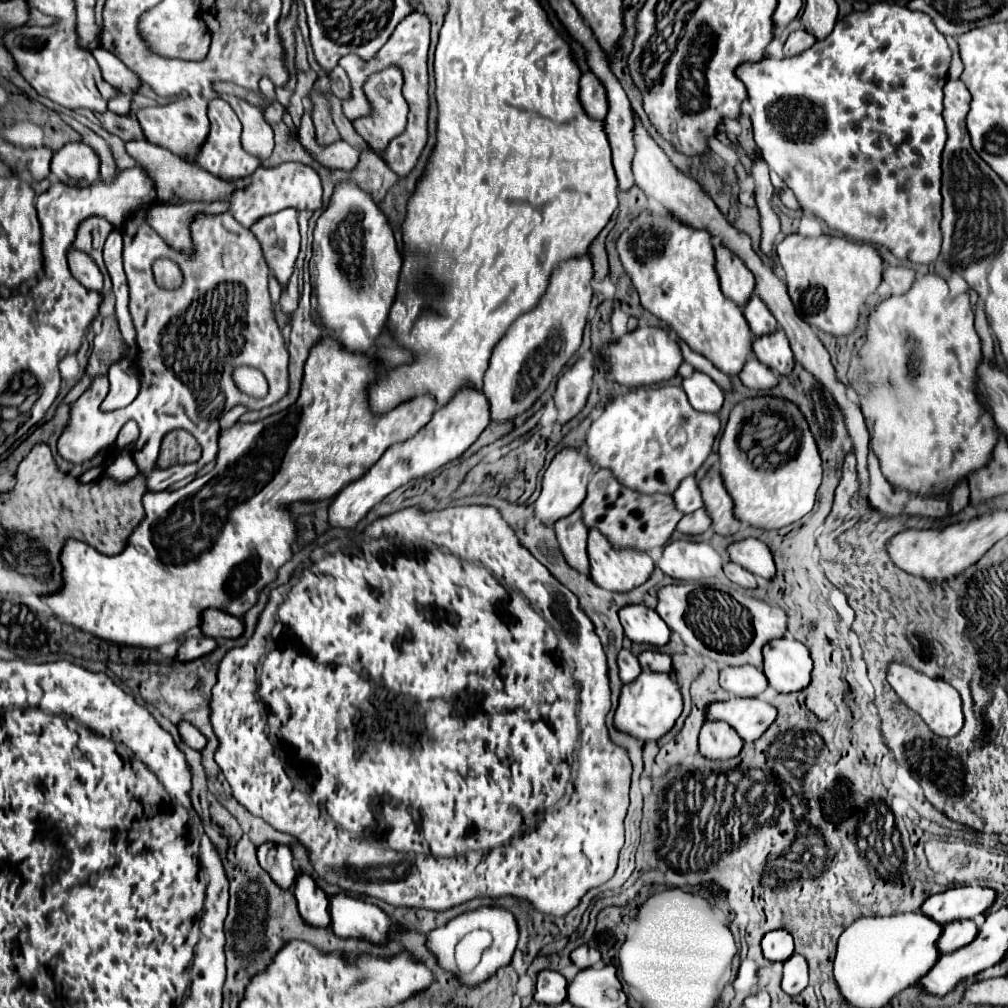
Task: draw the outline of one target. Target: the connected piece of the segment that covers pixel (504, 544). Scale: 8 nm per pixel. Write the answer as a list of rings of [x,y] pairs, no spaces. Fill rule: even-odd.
[[[470,505],[422,513],[418,507],[410,507],[374,523],[376,529],[372,525],[366,527],[366,535],[362,533],[356,537],[360,543],[356,543],[350,553],[348,549],[330,553],[304,569],[302,579],[290,589],[290,595],[287,595],[289,585],[273,589],[248,645],[226,653],[218,669],[218,683],[212,689],[210,703],[212,727],[220,739],[214,759],[238,803],[252,815],[262,817],[276,831],[296,837],[310,851],[318,875],[346,891],[366,893],[384,899],[390,905],[432,911],[446,911],[476,897],[510,895],[528,899],[538,911],[546,911],[548,915],[566,915],[566,911],[572,911],[580,903],[588,889],[606,883],[614,875],[618,853],[624,845],[624,815],[630,801],[628,789],[632,763],[626,751],[610,741],[604,723],[610,711],[610,687],[602,643],[598,635],[594,635],[590,619],[580,611],[576,597],[566,587],[558,585],[546,567],[518,543],[514,531],[510,531],[498,509]],[[412,543],[426,543],[426,547],[432,549],[414,549]],[[492,611],[502,625],[492,625]],[[260,665],[262,673],[258,677],[256,671]],[[574,751],[580,779],[574,779],[570,801],[558,809],[554,805],[562,799],[564,787],[570,781],[570,761]]]

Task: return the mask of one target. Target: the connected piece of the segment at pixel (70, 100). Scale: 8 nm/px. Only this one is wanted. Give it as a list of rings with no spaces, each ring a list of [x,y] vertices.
[[[18,27],[14,31],[8,31],[4,37],[6,47],[10,49],[12,57],[16,59],[16,65],[20,73],[26,77],[26,81],[44,97],[60,103],[68,109],[90,109],[96,113],[107,110],[110,99],[110,85],[102,79],[100,71],[94,75],[90,73],[90,67],[86,65],[88,57],[86,51],[76,41],[74,27],[70,31],[58,31],[58,27]]]

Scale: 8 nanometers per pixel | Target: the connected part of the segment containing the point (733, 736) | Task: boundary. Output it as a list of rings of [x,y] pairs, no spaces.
[[[706,721],[700,731],[700,753],[710,759],[732,759],[742,745],[740,735],[724,721]]]

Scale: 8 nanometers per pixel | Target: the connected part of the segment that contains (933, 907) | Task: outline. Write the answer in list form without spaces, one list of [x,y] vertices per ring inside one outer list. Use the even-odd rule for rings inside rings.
[[[980,885],[956,887],[926,899],[926,903],[922,905],[922,913],[946,925],[950,921],[974,919],[978,915],[986,915],[986,911],[990,911],[994,901],[996,901],[996,891],[990,887],[980,887]]]

